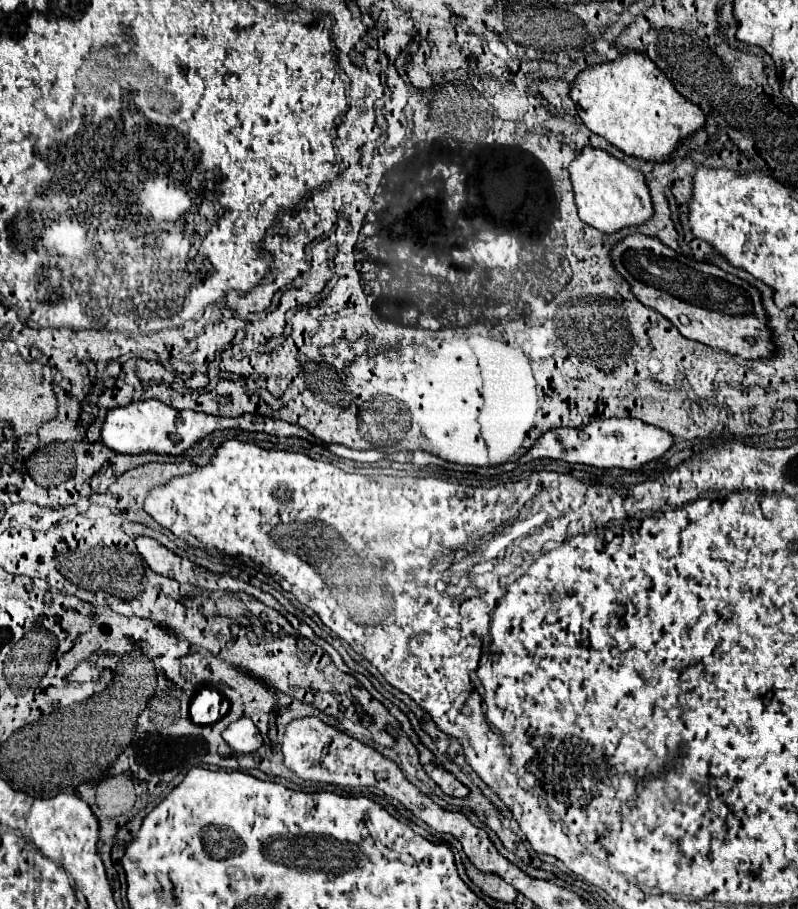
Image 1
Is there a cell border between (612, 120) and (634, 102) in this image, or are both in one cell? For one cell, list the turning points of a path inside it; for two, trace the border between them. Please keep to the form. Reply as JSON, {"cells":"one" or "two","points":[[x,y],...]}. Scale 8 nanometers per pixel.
{"cells":"one","points":[[621,107]]}

